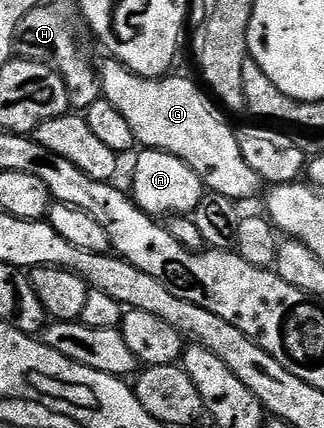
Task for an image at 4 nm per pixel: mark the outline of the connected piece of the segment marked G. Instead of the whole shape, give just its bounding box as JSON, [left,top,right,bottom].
[98,59,262,202]

